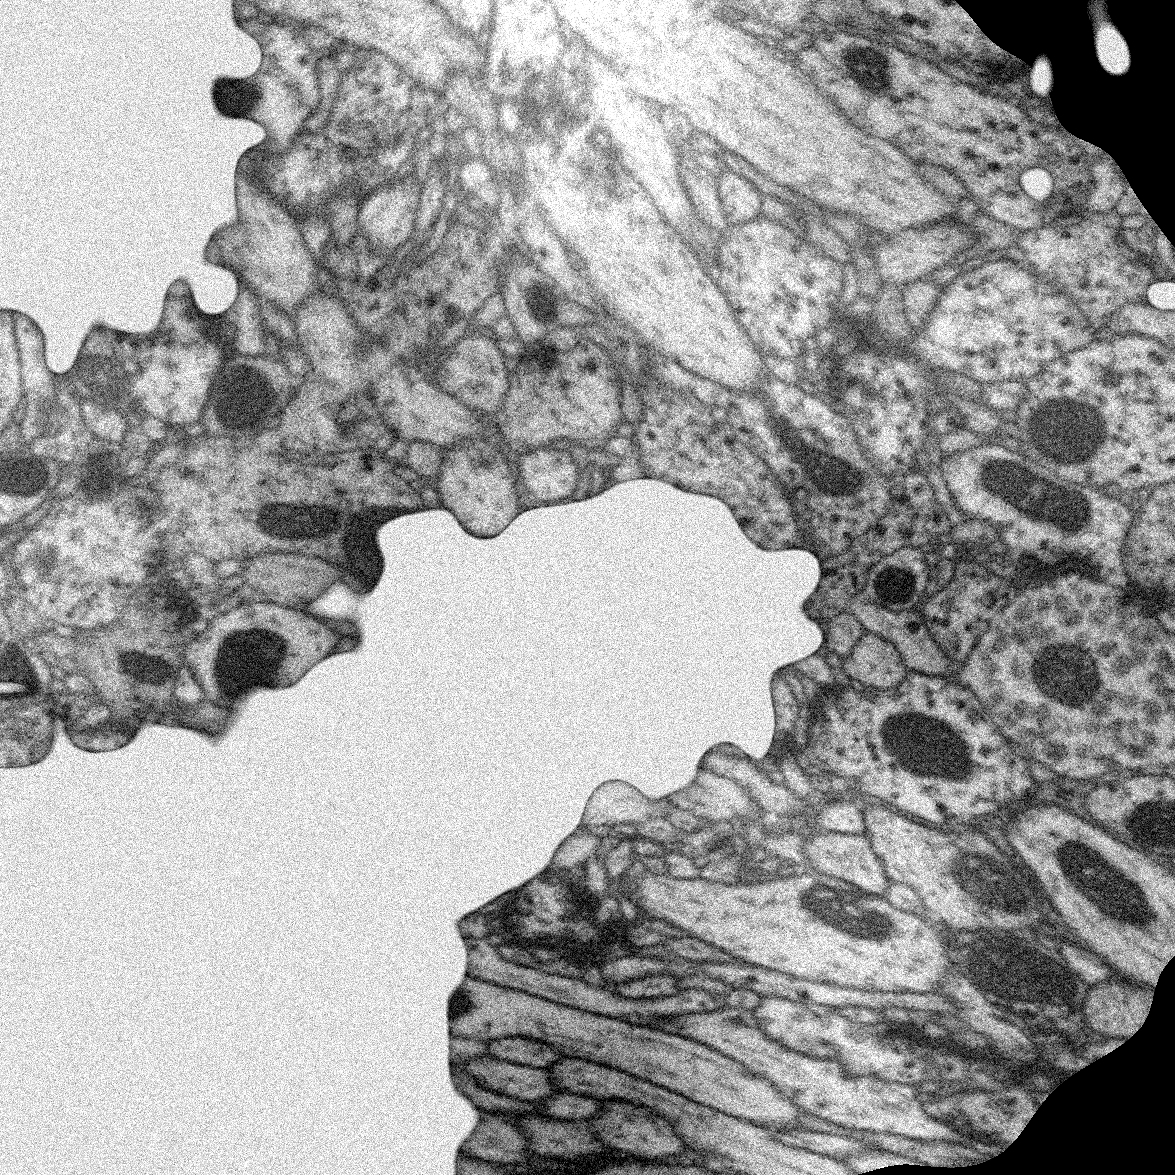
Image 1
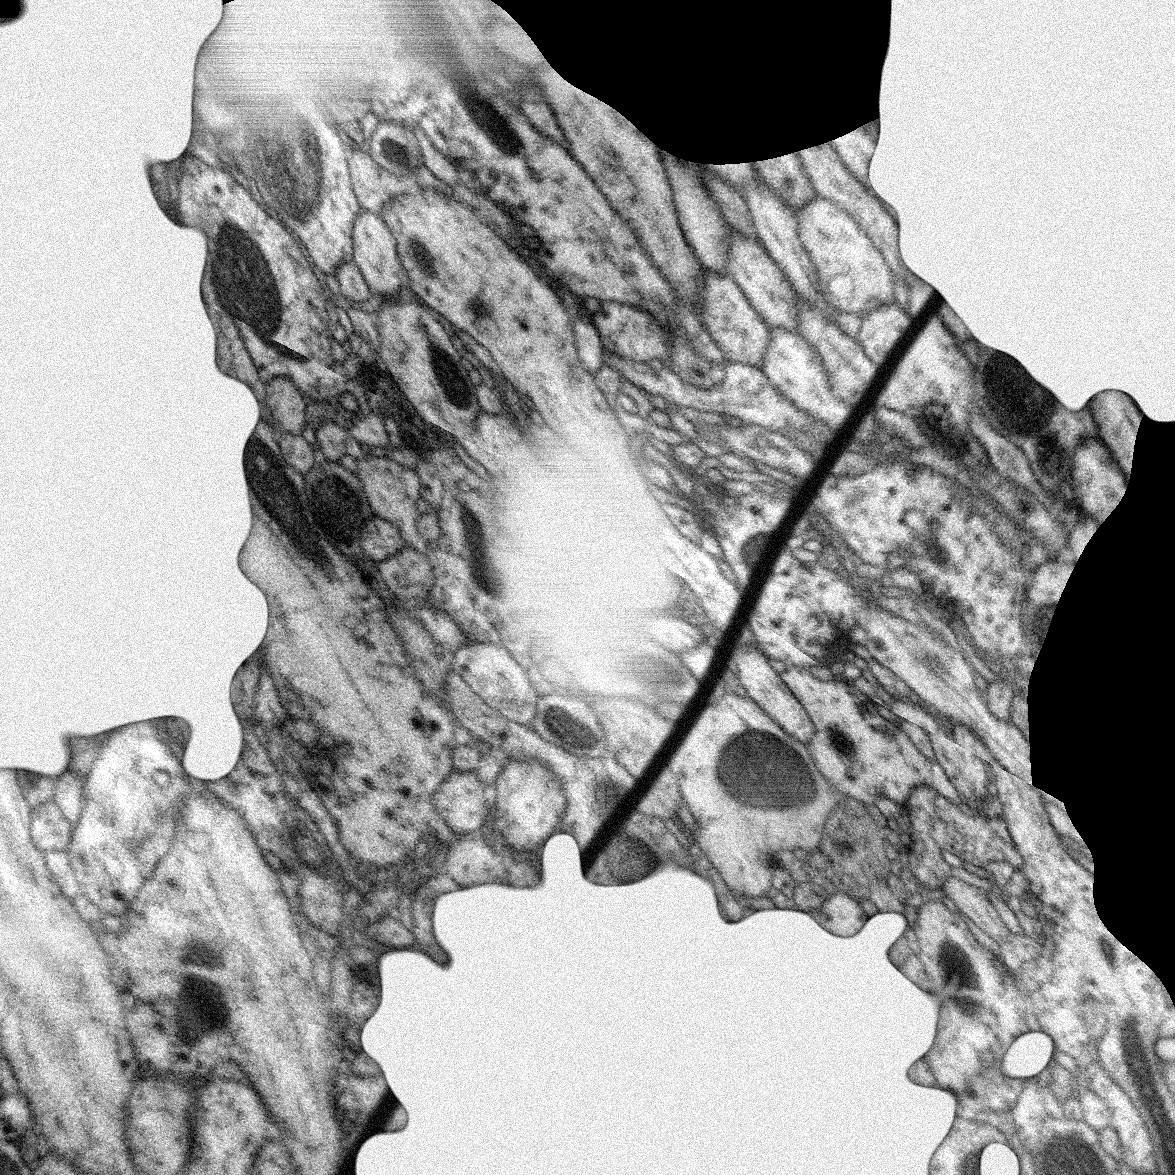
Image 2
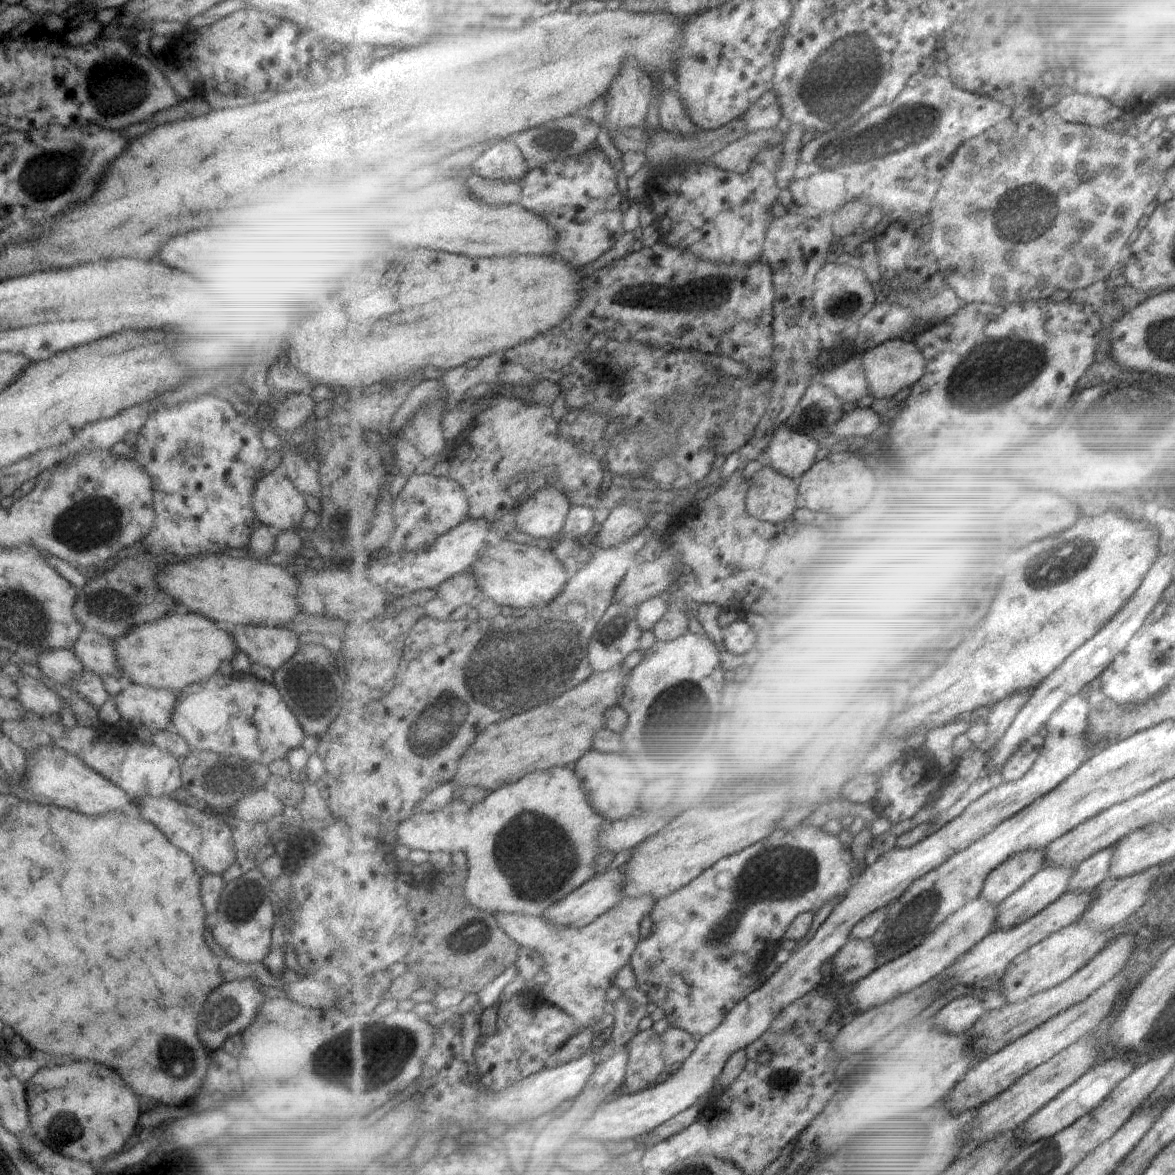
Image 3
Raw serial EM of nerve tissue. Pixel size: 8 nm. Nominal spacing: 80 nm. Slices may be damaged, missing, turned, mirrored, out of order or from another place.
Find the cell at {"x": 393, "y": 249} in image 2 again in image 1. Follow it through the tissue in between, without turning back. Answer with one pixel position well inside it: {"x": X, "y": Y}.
{"x": 850, "y": 859}

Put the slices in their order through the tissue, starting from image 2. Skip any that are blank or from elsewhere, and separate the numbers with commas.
2, 3, 1

